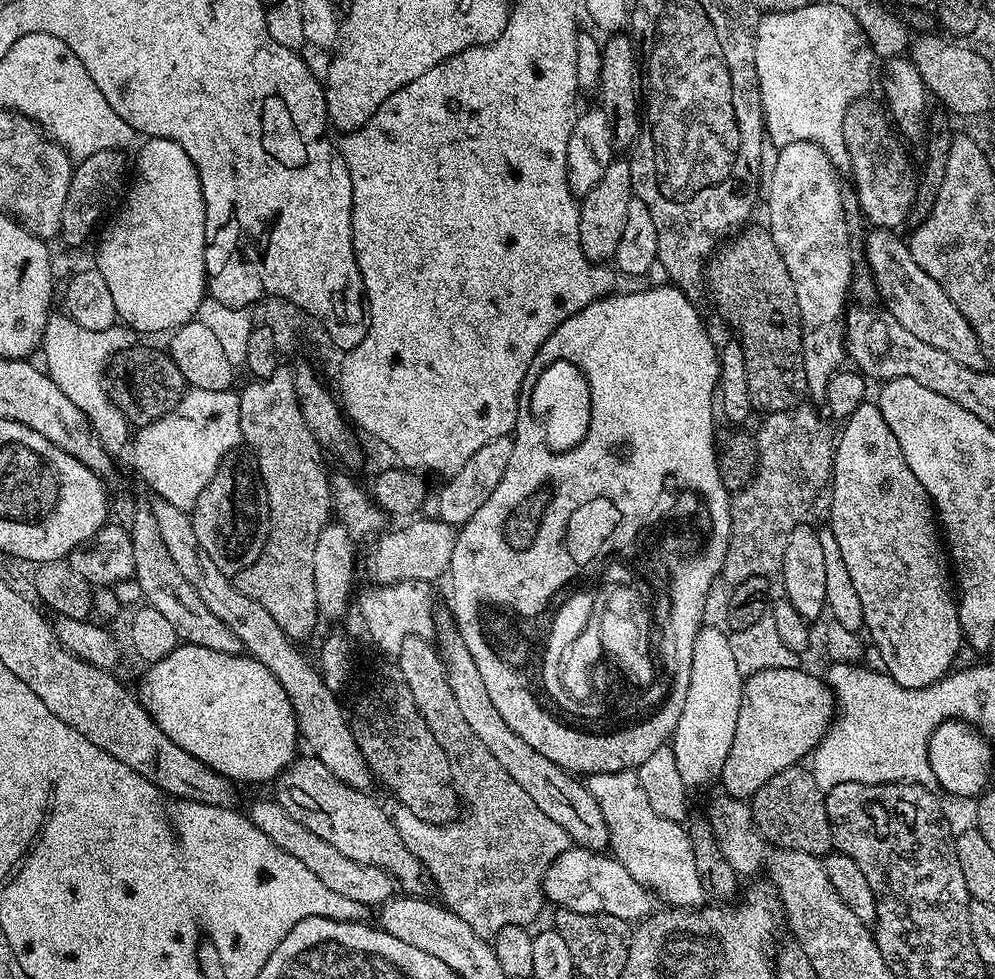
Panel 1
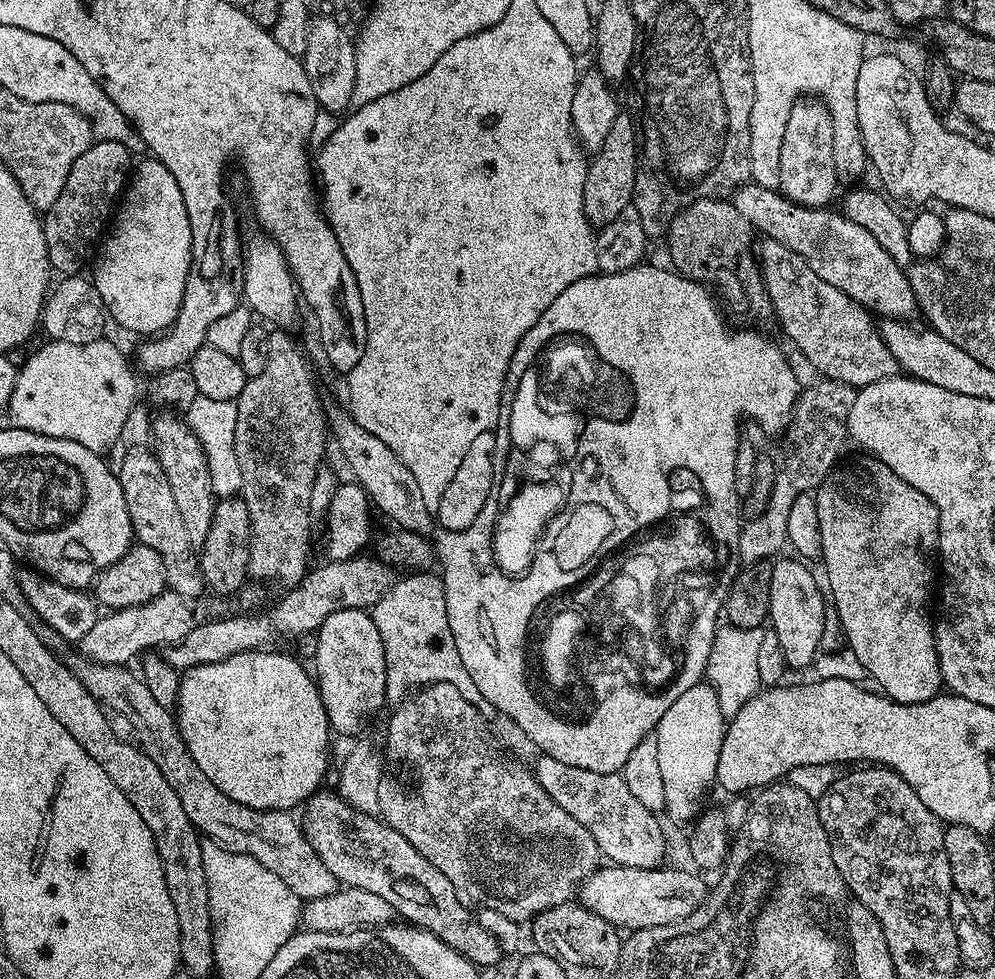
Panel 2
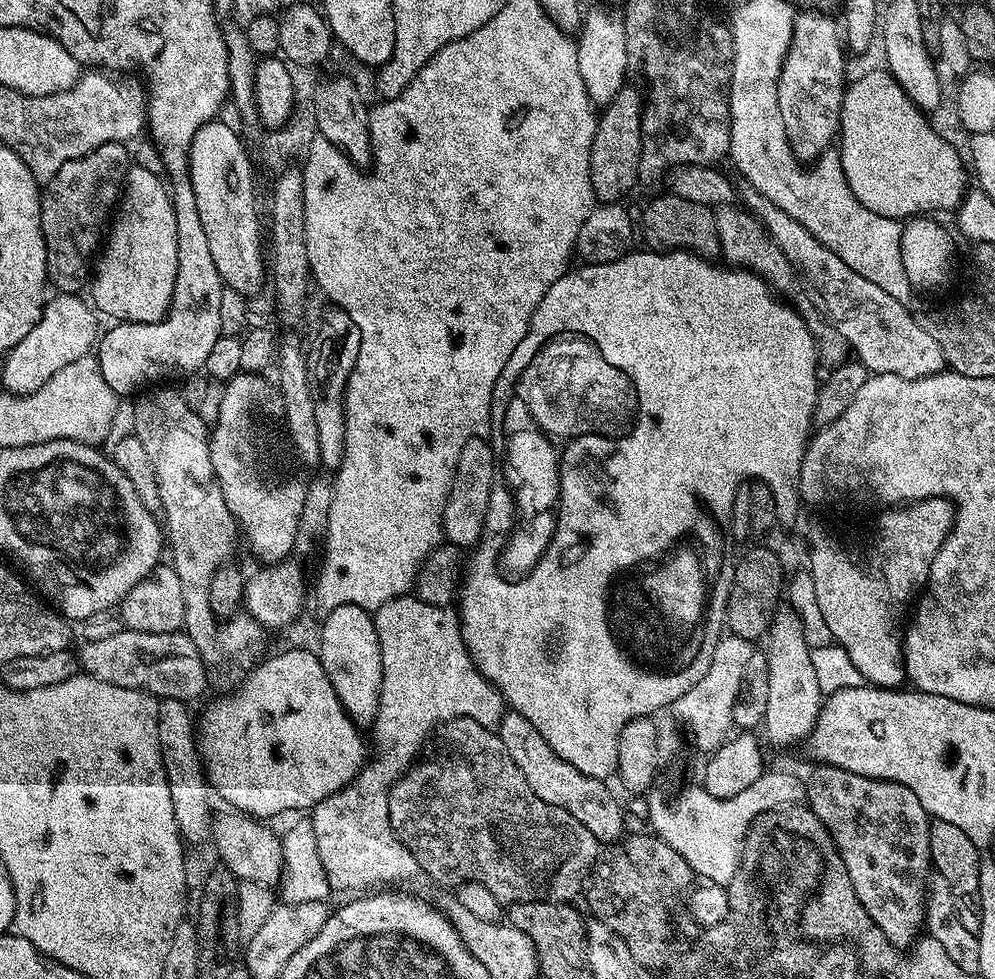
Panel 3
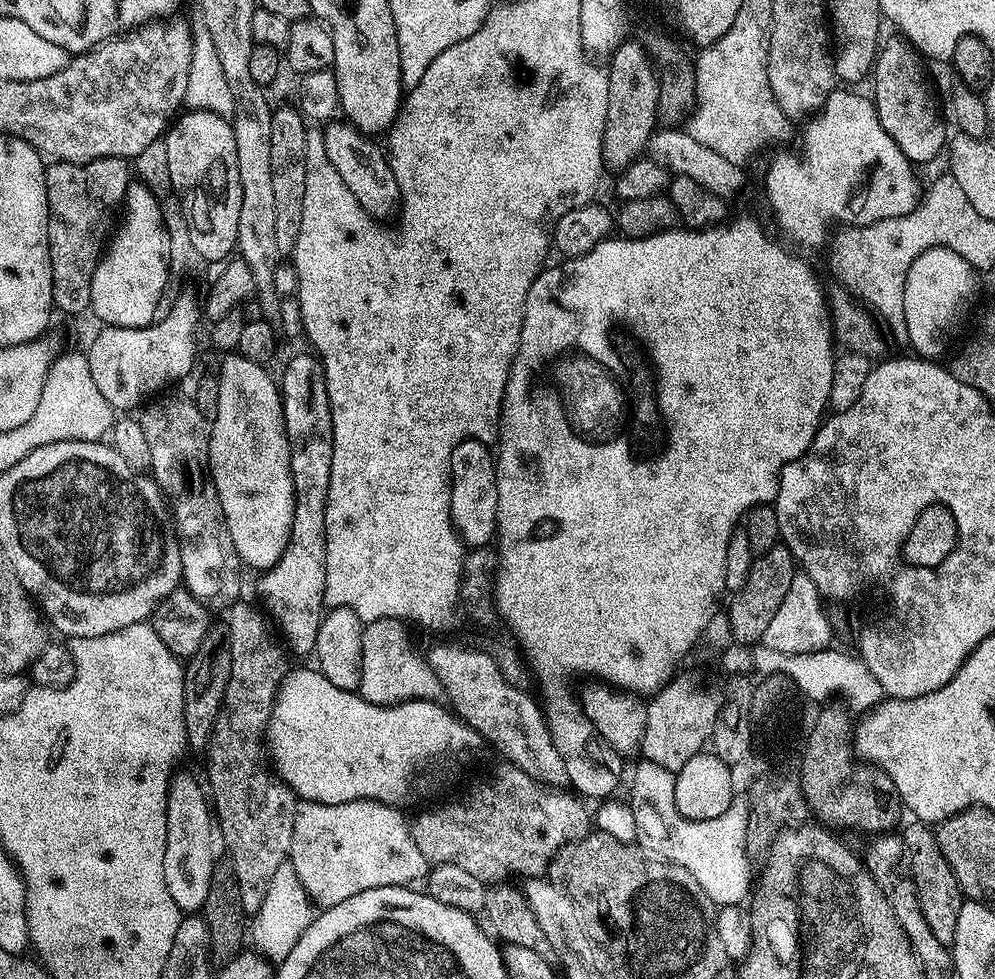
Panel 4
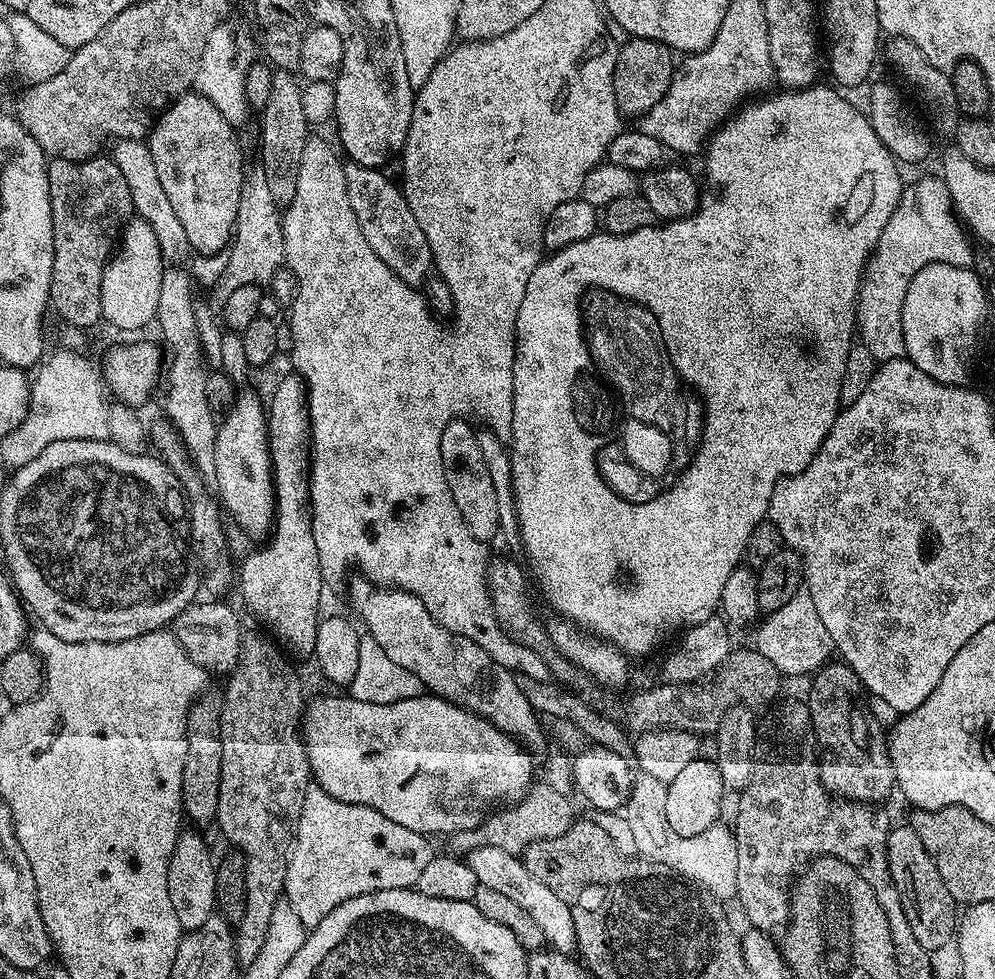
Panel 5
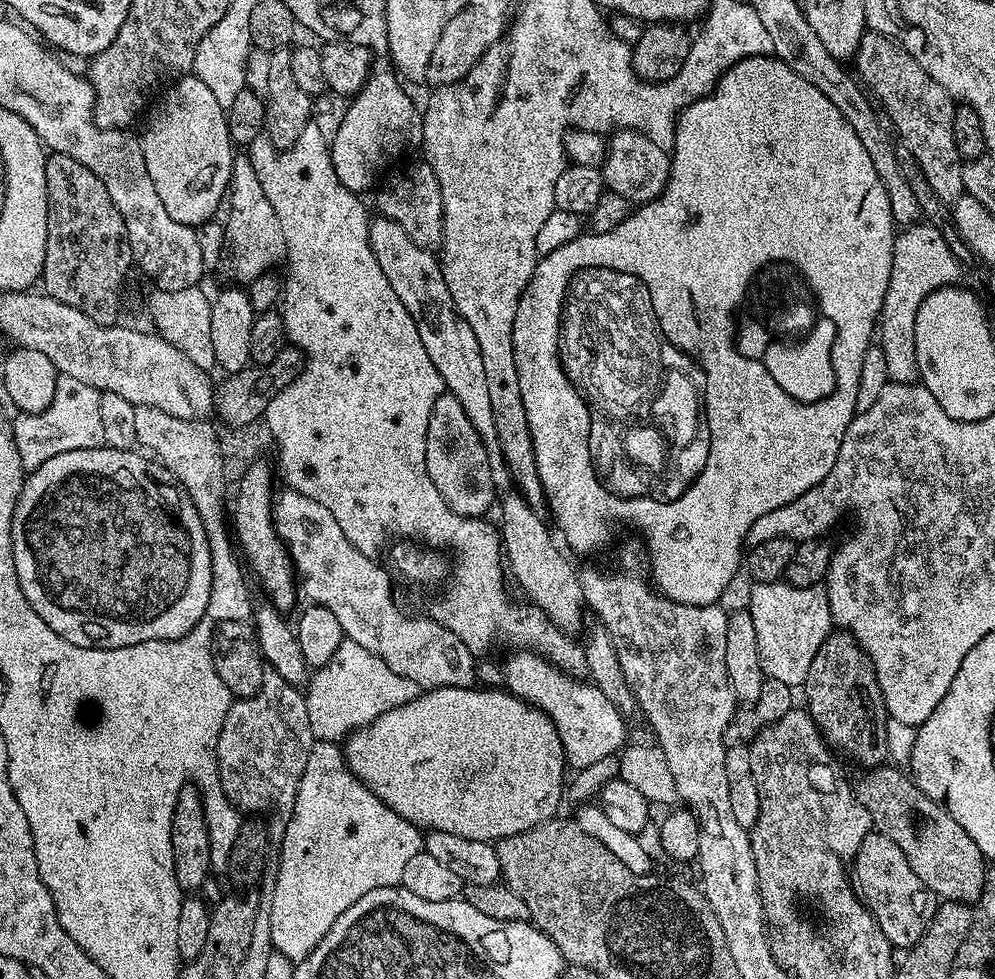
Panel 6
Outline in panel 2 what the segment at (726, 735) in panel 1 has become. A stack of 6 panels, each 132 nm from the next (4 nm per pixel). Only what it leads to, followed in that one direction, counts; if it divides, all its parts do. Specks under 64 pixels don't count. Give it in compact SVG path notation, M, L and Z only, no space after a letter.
M706 682L686 690L658 722L654 734L658 738L658 763L665 785L665 813L674 821L688 824L701 813L702 798L716 781L725 727L726 718L718 704L716 691Z

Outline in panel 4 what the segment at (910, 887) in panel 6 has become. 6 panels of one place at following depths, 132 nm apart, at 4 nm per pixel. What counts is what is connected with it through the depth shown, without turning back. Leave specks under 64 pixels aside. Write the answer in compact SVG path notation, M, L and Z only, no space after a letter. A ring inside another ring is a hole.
M911 822L903 825L902 839L906 853L906 868L914 881L914 887L918 897L918 906L921 915L927 919L928 925L940 940L951 941L958 926L958 914L960 907L966 902L962 895L962 889L956 876L948 864L944 851L940 849L940 842L935 831L932 832L927 823ZM909 868L909 869L908 869ZM912 871L912 872L911 872ZM961 896L961 897L960 897Z

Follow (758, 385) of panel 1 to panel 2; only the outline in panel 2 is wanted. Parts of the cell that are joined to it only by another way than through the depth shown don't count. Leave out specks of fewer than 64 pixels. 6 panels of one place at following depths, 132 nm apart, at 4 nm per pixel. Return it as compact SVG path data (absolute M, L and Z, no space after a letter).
M731 199L695 200L683 208L668 227L666 241L668 256L672 259L671 267L681 276L698 280L714 290L719 307L726 310L729 317L741 316L744 320L756 320L759 316L769 315L770 305L764 280L760 277L752 236L752 224L746 222L742 214L738 214Z

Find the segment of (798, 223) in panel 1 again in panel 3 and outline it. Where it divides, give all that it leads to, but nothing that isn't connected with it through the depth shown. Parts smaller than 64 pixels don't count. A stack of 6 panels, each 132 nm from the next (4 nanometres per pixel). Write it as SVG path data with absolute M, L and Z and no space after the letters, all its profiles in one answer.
M804 10L792 21L792 41L784 63L780 65L778 86L778 110L782 114L782 126L786 130L786 138L792 147L792 153L800 162L815 162L833 147L840 131L840 115L844 101L844 52L842 47L842 32L832 21L831 15L822 12Z

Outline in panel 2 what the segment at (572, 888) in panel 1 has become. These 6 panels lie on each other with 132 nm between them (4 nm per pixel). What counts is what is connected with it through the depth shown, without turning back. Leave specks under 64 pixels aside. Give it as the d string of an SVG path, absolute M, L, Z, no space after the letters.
M600 866L586 877L578 889L579 903L583 904L598 918L606 918L617 930L635 930L650 926L666 926L678 922L708 898L709 885L704 885L705 878L695 871L687 872L684 868L631 868L630 866Z

